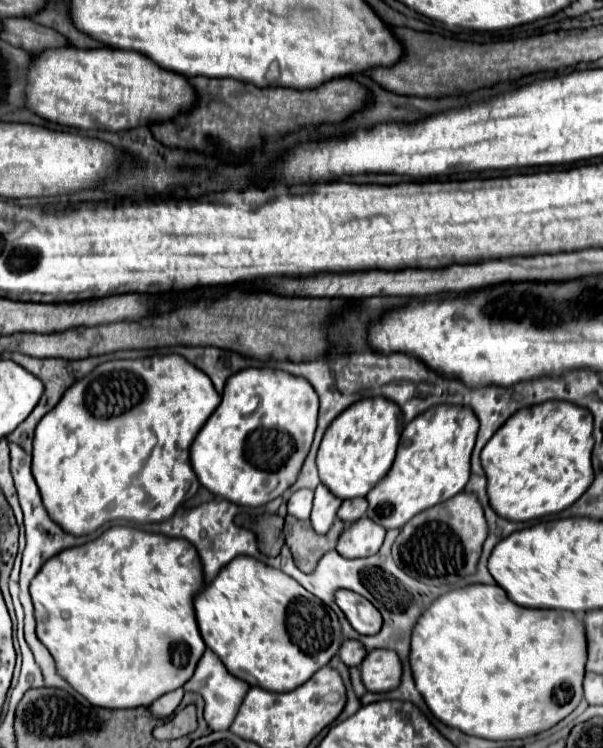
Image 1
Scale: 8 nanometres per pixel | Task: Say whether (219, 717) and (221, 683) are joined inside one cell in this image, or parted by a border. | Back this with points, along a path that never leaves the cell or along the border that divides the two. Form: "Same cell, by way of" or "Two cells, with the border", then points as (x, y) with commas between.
Same cell, by way of (231, 703)

